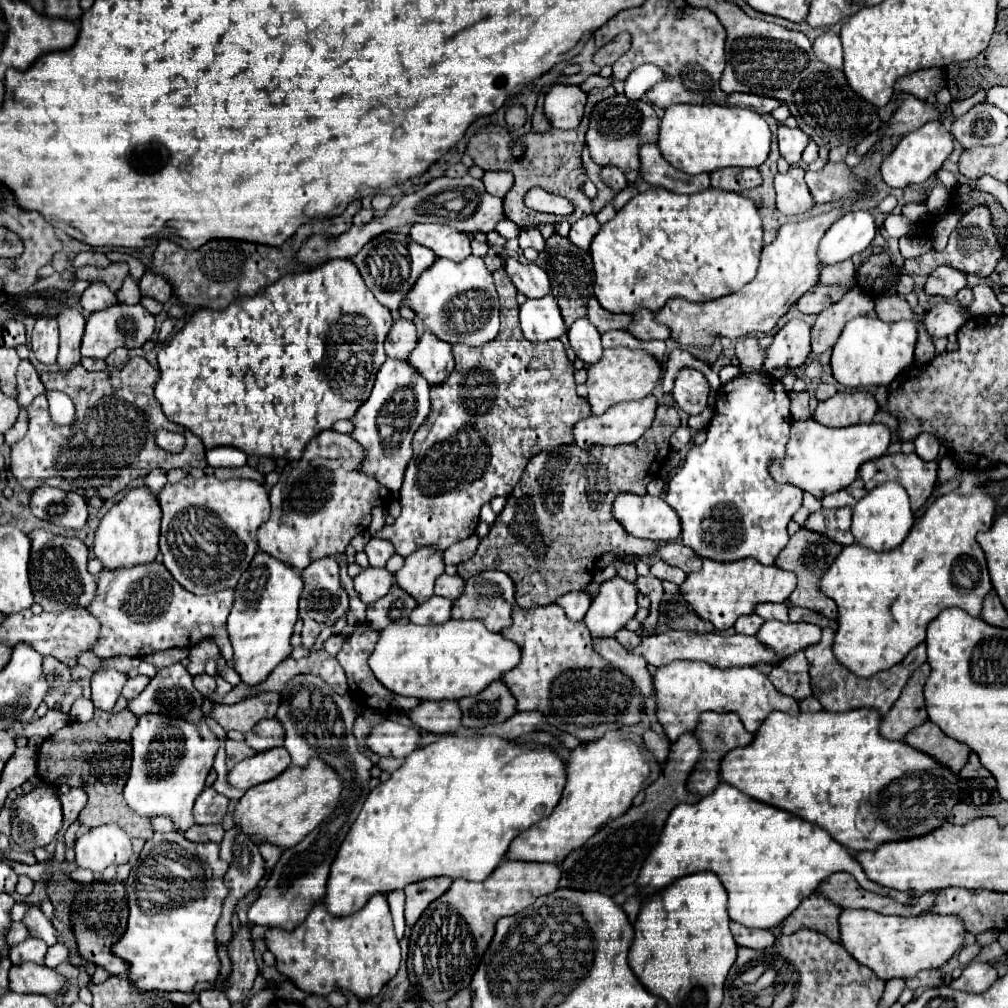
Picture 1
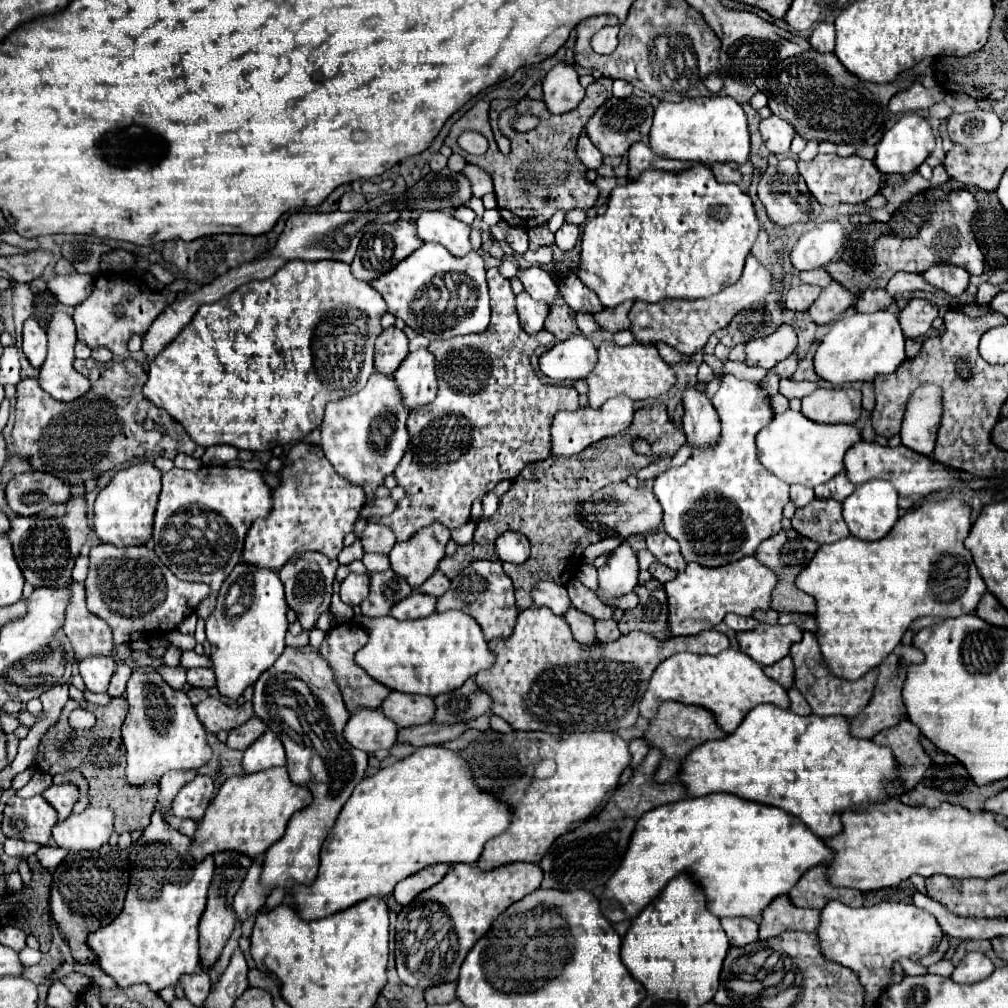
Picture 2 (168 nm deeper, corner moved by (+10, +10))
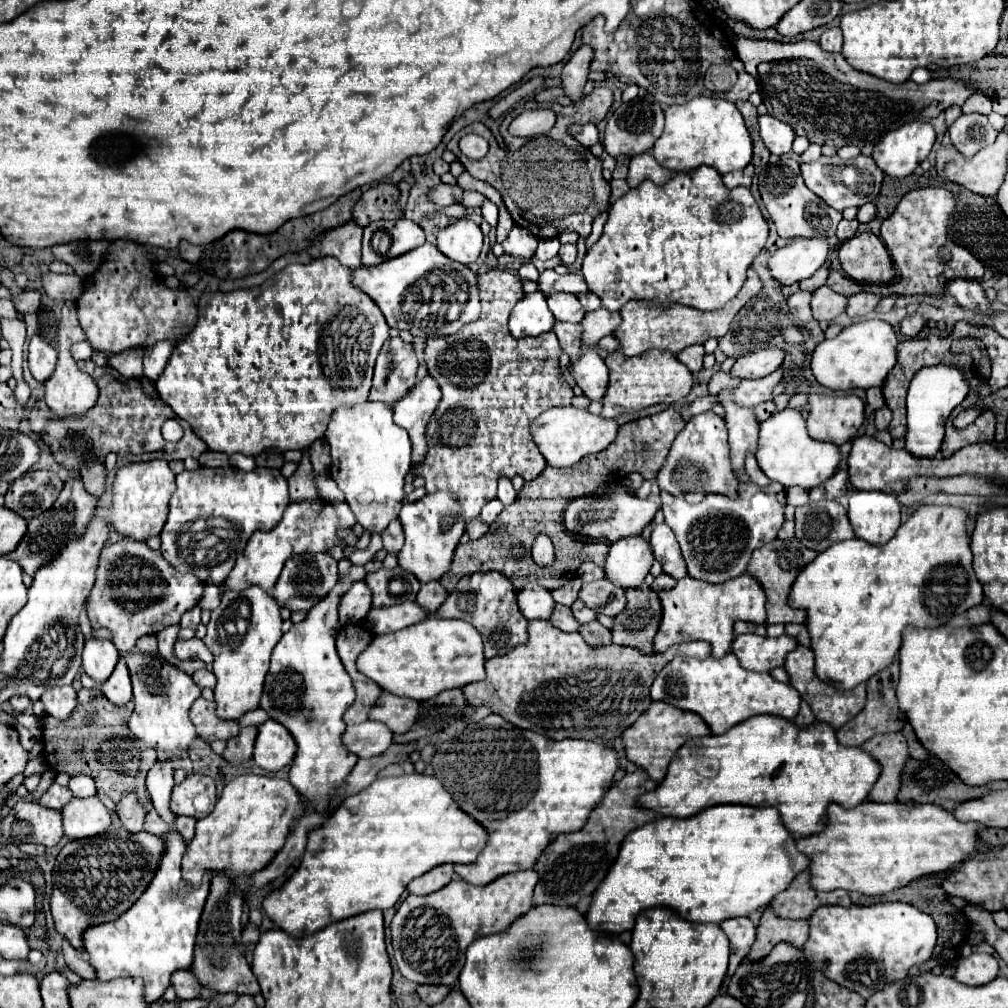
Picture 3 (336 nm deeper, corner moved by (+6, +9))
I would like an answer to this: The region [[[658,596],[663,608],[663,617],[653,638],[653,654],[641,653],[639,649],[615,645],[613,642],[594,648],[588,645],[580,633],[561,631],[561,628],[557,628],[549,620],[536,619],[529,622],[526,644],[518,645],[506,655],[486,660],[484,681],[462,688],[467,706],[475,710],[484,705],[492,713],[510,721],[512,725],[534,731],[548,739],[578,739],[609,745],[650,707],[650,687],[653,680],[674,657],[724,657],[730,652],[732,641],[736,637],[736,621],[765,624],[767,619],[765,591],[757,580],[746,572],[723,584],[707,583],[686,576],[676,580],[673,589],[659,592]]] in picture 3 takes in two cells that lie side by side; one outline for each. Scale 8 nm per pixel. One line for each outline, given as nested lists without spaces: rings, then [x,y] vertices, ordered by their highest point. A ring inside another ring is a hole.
[[[746,572],[723,584],[707,583],[686,576],[676,580],[673,589],[659,592],[658,596],[663,617],[653,638],[653,654],[664,652],[673,644],[702,640],[709,643],[710,657],[724,657],[730,652],[732,641],[736,637],[736,621],[765,624],[767,619],[765,591]]]
[[[536,619],[529,622],[526,644],[518,645],[506,655],[486,660],[484,681],[465,685],[462,690],[469,709],[475,710],[484,705],[520,729],[534,731],[548,739],[578,739],[609,745],[650,707],[653,680],[677,656],[704,659],[711,656],[711,648],[709,643],[702,640],[673,644],[659,654],[641,653],[639,649],[615,645],[613,642],[594,648],[588,645],[580,633],[561,631],[549,620]]]

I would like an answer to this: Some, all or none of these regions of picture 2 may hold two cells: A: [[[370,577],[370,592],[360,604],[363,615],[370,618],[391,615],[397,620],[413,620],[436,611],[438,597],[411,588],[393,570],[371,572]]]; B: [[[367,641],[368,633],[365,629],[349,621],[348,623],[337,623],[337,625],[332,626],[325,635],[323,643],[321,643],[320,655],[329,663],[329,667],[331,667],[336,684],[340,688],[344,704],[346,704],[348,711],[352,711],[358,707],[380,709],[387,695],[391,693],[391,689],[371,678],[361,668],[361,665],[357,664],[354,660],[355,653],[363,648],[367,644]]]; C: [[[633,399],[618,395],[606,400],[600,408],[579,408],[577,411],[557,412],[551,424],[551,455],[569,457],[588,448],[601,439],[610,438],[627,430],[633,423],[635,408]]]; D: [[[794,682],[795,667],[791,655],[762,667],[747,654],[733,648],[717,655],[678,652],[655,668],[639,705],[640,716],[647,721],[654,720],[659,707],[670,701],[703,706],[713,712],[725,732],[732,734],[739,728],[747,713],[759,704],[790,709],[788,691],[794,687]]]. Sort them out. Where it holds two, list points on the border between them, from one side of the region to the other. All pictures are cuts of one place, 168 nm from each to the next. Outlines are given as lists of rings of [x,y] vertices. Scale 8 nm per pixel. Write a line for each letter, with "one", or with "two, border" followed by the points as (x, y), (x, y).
A: two, border (414, 589), (390, 610), (390, 614)
B: one
C: one
D: two, border (763, 667), (762, 670), (787, 691)

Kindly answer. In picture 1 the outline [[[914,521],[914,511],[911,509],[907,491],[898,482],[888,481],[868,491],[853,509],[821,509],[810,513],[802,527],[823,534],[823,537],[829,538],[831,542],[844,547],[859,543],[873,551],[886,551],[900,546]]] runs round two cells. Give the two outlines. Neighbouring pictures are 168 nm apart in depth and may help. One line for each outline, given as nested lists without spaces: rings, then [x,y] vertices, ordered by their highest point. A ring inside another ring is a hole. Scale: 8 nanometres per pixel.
[[[888,481],[868,491],[865,497],[852,509],[851,532],[855,543],[873,551],[886,551],[900,546],[914,523],[907,491],[898,482]]]
[[[844,507],[843,509],[821,509],[810,513],[802,527],[823,534],[823,537],[829,538],[831,542],[845,547],[855,543],[851,523],[852,509]]]

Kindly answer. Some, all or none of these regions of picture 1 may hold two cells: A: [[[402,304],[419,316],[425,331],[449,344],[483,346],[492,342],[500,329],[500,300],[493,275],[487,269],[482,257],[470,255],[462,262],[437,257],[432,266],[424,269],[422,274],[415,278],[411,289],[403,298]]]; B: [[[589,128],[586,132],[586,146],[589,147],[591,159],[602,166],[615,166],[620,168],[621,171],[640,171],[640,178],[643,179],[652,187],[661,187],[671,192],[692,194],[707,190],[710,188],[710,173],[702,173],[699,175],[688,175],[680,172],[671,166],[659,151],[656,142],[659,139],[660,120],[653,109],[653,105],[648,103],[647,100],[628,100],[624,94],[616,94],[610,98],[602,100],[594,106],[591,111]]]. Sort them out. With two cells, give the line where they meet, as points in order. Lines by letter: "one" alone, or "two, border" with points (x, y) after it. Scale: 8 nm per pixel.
A: one
B: two, border (655, 143), (645, 143), (639, 149), (640, 170)

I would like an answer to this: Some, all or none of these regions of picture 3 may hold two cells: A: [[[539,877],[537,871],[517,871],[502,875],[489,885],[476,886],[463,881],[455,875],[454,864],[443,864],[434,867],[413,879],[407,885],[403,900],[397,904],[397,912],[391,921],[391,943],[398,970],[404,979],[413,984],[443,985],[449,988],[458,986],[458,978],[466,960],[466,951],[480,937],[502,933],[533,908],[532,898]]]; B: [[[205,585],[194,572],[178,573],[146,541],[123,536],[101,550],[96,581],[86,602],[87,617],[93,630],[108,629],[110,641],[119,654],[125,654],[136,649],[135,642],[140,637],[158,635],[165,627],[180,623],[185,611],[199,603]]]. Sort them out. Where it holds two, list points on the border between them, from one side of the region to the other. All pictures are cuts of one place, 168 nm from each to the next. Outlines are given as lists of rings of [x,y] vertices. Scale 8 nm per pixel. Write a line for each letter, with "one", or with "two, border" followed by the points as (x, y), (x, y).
A: two, border (455, 875), (441, 888), (433, 892), (424, 895), (406, 893)
B: one

